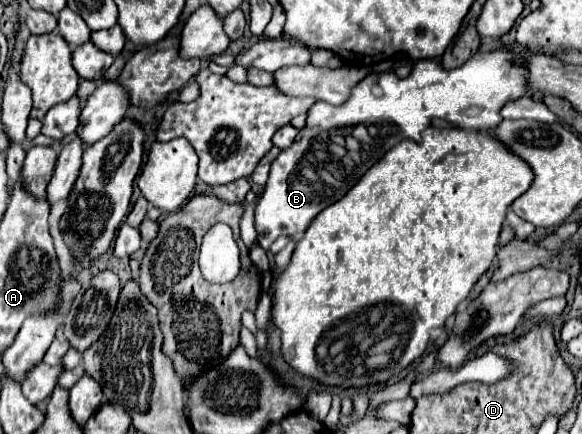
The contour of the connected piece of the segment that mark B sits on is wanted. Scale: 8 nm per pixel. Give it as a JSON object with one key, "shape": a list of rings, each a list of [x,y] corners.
{"shape":[[[516,41],[512,45],[504,45],[494,51],[478,51],[462,67],[456,67],[450,71],[444,69],[436,61],[418,61],[418,63],[414,63],[412,73],[406,79],[400,79],[396,73],[390,73],[390,71],[368,75],[368,79],[360,81],[360,87],[356,87],[356,91],[352,91],[352,99],[348,99],[348,103],[344,103],[344,107],[332,107],[322,101],[314,103],[312,111],[308,111],[306,127],[298,133],[296,141],[274,159],[272,167],[270,167],[270,177],[268,177],[264,193],[256,205],[254,227],[258,233],[258,245],[264,251],[270,251],[270,245],[280,235],[304,233],[308,229],[308,225],[312,223],[312,219],[328,205],[342,199],[358,183],[358,179],[362,179],[362,175],[384,157],[384,153],[388,149],[392,149],[402,139],[412,139],[412,141],[420,143],[422,129],[426,129],[434,117],[442,117],[458,127],[468,127],[468,129],[496,127],[502,121],[500,109],[508,101],[516,101],[516,99],[530,93],[526,61],[534,55],[552,57],[554,53],[550,53],[550,51],[540,53],[538,49]]]}

